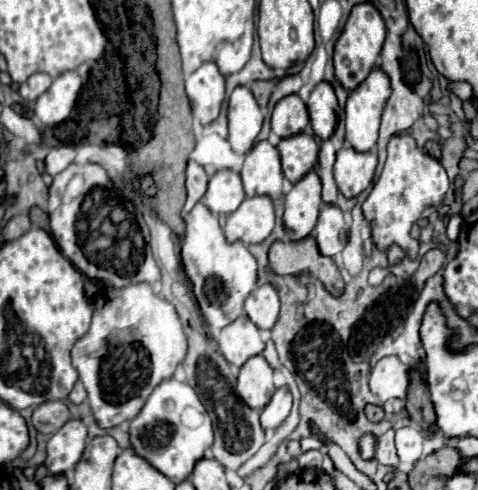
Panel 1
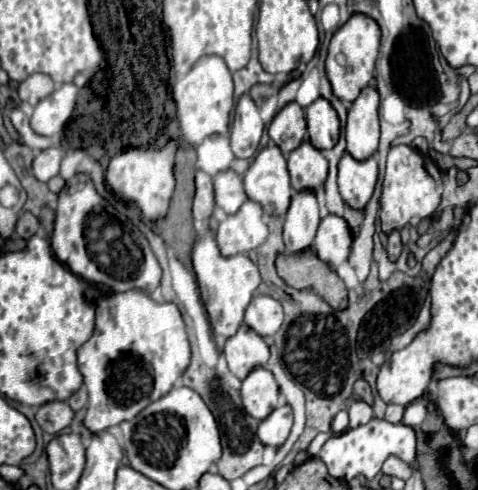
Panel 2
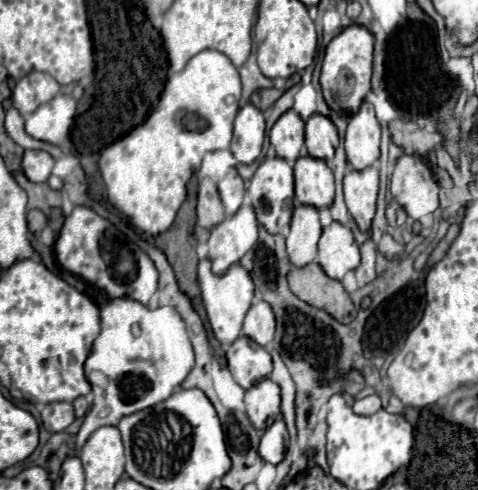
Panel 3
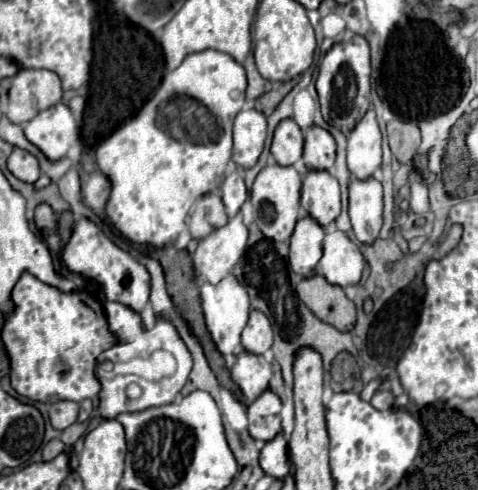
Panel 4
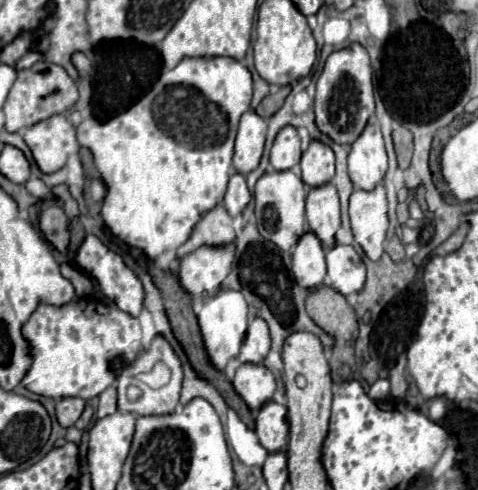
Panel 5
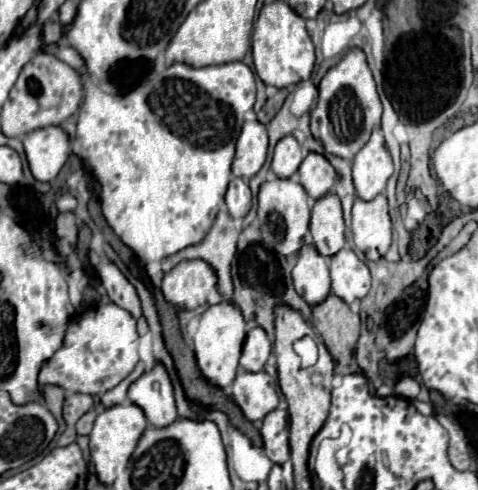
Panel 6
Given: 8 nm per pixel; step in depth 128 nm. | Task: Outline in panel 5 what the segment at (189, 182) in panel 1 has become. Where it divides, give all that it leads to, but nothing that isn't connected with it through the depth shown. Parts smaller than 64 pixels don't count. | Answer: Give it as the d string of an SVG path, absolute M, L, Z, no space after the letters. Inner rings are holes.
M218 204L198 220L190 238L178 248L178 256L186 256L188 252L194 252L202 244L220 246L220 244L232 242L234 238L236 236L234 236L234 228L232 228L232 218L228 216L226 208L222 204Z

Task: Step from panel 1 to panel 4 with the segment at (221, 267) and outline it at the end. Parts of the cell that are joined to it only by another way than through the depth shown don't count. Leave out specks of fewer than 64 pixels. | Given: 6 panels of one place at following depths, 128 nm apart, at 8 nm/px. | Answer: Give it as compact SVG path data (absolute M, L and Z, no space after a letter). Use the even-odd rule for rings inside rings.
M232 274L226 276L224 280L220 280L218 284L200 282L198 278L196 278L196 283L200 288L202 310L204 310L206 326L208 326L208 332L212 334L212 340L216 342L216 346L222 354L234 352L236 346L240 344L240 334L242 334L244 324L248 322L248 312L250 312L250 298L248 298L246 288Z

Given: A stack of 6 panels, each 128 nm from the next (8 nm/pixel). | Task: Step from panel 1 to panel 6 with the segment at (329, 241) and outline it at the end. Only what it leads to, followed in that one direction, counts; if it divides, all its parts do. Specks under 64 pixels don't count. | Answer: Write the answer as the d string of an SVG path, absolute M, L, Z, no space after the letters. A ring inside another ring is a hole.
M342 248L338 254L330 258L330 278L332 292L348 304L354 298L364 298L370 290L368 266L362 260L358 260L358 256L348 248Z

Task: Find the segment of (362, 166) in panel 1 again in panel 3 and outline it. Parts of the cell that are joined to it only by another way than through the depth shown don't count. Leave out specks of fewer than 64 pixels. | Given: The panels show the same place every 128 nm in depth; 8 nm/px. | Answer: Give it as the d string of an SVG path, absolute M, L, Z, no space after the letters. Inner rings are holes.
M368 166L366 170L348 170L344 176L344 200L350 216L356 220L360 230L368 232L378 196L378 170Z

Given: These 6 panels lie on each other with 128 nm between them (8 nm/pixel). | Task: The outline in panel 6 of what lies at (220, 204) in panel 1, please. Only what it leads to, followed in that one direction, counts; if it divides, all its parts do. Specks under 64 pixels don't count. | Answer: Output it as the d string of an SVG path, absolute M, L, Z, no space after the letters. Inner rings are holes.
M232 178L226 192L226 206L234 218L244 218L252 206L252 194L244 178Z

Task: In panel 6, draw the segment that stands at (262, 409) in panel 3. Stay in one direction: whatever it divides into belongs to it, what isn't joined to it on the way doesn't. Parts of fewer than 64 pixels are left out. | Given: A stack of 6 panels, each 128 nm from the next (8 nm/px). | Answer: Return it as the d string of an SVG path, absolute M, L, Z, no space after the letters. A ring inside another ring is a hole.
M272 410L262 420L262 440L264 452L274 464L284 464L290 458L288 448L288 412L286 410Z

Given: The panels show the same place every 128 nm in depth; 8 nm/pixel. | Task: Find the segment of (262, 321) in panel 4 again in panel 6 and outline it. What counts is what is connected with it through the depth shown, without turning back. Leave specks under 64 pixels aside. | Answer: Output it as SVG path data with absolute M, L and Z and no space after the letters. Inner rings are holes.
M252 328L246 334L246 342L240 356L240 368L248 372L260 372L270 356L270 340L262 328Z

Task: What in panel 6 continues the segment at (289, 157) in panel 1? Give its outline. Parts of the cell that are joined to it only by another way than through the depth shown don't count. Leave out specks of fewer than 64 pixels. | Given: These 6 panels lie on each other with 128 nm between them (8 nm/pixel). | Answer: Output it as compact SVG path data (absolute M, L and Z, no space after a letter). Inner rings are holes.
M326 194L314 202L310 232L314 246L322 256L334 256L340 248L344 248L342 206L336 194Z

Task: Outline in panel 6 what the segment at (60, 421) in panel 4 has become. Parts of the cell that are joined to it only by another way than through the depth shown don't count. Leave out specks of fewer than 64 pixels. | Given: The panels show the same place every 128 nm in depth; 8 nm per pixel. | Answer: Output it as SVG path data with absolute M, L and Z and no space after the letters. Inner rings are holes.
M68 394L64 400L64 420L66 426L72 428L80 416L84 416L92 408L92 396L88 394Z

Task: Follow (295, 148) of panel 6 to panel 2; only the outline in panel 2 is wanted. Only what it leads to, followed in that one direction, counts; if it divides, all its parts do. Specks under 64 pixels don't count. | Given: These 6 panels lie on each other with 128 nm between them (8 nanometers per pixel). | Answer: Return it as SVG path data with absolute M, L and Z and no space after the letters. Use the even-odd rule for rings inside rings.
M288 102L274 116L268 128L268 134L284 154L298 148L306 136L306 118L304 118L302 106L298 106L296 102Z

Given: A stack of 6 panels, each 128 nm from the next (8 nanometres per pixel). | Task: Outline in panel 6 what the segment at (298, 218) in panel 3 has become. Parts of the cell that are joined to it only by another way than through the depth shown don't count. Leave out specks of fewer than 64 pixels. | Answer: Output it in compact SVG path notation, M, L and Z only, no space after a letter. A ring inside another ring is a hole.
M304 244L298 252L296 266L292 270L292 282L296 292L312 306L320 304L330 292L328 258L320 256L314 244Z

